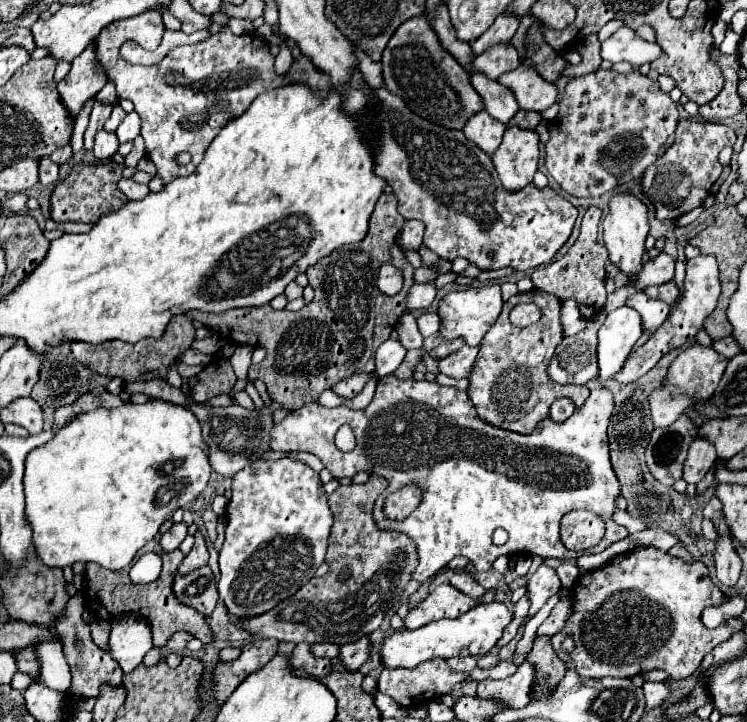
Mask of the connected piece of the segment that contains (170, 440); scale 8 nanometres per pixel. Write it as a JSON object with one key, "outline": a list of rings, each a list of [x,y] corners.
{"outline":[[[150,399],[142,405],[134,405],[134,403],[124,403],[122,407],[116,409],[94,409],[90,413],[82,413],[78,415],[70,425],[66,425],[64,429],[60,429],[56,433],[56,437],[52,441],[48,441],[46,445],[34,449],[28,459],[26,459],[26,473],[24,473],[24,493],[26,493],[26,513],[28,513],[28,521],[34,529],[34,545],[36,545],[36,555],[48,565],[48,567],[64,567],[64,565],[72,565],[76,561],[94,561],[106,569],[124,569],[126,565],[132,563],[136,551],[140,547],[144,547],[148,541],[154,539],[154,535],[158,533],[160,525],[172,517],[172,513],[176,511],[176,507],[186,507],[188,503],[196,501],[198,495],[206,489],[208,479],[210,479],[210,461],[208,461],[208,445],[202,439],[202,427],[200,421],[196,419],[196,415],[176,403],[168,403],[168,401],[160,401],[160,399]]]}

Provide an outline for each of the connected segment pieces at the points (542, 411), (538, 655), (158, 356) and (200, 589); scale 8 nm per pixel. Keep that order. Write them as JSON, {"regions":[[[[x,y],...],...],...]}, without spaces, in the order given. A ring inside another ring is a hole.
{"regions":[[[[532,289],[528,293],[518,293],[504,303],[504,309],[486,333],[484,341],[480,343],[480,361],[470,377],[472,385],[468,387],[470,399],[476,405],[480,419],[488,421],[490,425],[516,431],[516,433],[532,433],[536,423],[550,415],[550,405],[558,397],[570,397],[576,407],[580,407],[586,397],[590,395],[588,387],[584,385],[558,385],[548,375],[550,359],[556,347],[564,339],[564,329],[560,325],[560,299],[540,289]],[[518,303],[534,303],[540,307],[542,317],[536,325],[530,327],[514,327],[508,321],[508,313]]],[[[536,637],[534,639],[534,647],[528,655],[528,661],[532,661],[536,665],[536,693],[534,697],[546,697],[552,691],[552,685],[556,685],[556,681],[560,681],[560,677],[564,675],[564,661],[558,657],[558,653],[552,647],[550,637]]],[[[176,315],[172,317],[172,321],[168,323],[164,337],[160,339],[140,339],[138,343],[124,343],[124,341],[104,341],[100,345],[92,345],[92,343],[84,343],[84,341],[72,341],[72,355],[78,363],[86,365],[88,369],[92,369],[94,373],[114,379],[120,377],[126,383],[134,383],[134,381],[150,381],[150,379],[166,379],[166,367],[168,363],[176,361],[180,357],[182,351],[186,351],[194,341],[194,327],[192,321],[186,319],[184,315]]],[[[200,567],[186,577],[176,575],[174,577],[174,593],[178,601],[192,605],[198,609],[204,617],[208,617],[218,601],[218,591],[216,591],[216,581],[210,571],[210,567]]]]}

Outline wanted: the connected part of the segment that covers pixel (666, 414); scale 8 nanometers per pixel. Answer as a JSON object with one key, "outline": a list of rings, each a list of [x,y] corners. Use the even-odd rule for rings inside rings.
{"outline":[[[692,345],[686,351],[682,351],[672,361],[672,365],[668,367],[668,373],[666,373],[662,385],[656,387],[650,393],[650,397],[648,397],[650,415],[652,415],[652,421],[654,421],[654,427],[672,425],[688,407],[710,399],[712,393],[716,391],[720,379],[722,379],[726,363],[728,363],[728,359],[724,355],[720,355],[720,353],[716,353],[712,347]]]}

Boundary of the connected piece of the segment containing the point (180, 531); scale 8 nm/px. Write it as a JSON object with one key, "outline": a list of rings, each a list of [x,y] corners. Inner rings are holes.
{"outline":[[[174,523],[170,531],[166,531],[162,537],[160,537],[160,545],[164,551],[174,551],[186,537],[186,523]]]}

